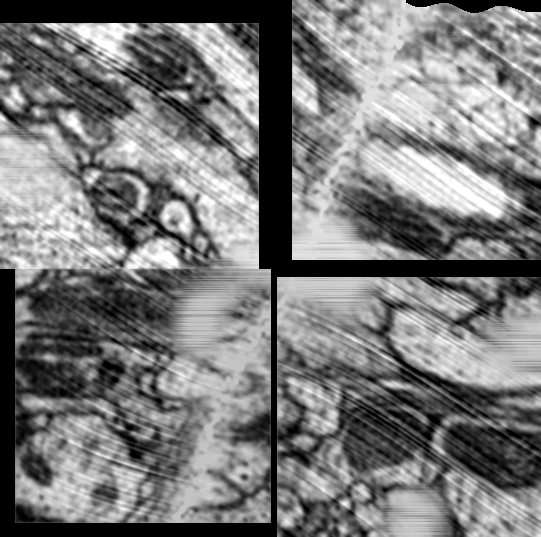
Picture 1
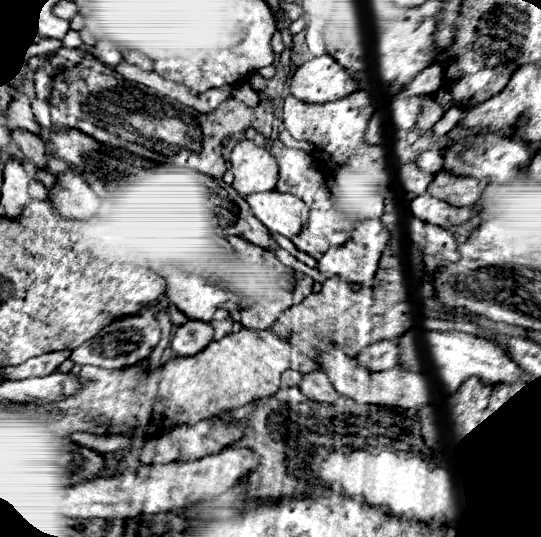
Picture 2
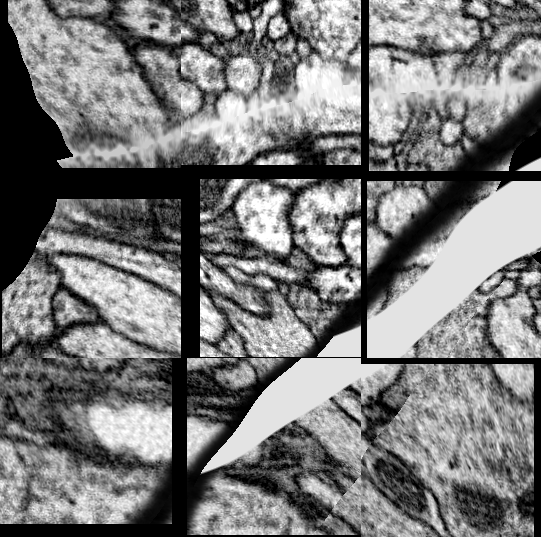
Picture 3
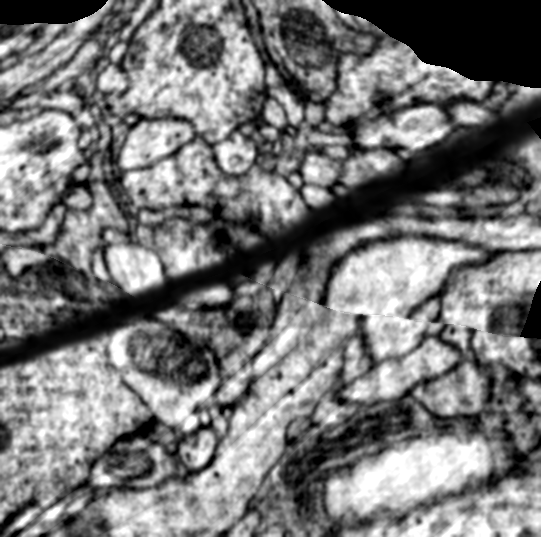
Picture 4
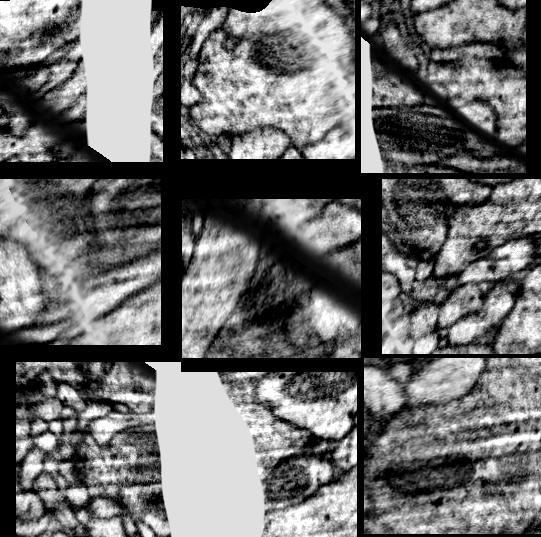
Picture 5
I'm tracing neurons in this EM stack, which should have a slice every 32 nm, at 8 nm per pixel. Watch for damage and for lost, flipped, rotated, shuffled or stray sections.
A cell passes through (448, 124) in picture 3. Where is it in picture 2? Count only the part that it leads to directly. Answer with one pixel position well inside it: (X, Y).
(246, 93)

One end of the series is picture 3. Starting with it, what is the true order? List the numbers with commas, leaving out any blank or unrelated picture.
3, 5, 4, 1, 2

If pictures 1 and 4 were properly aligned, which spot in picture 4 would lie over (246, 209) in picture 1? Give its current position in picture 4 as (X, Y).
(261, 455)

